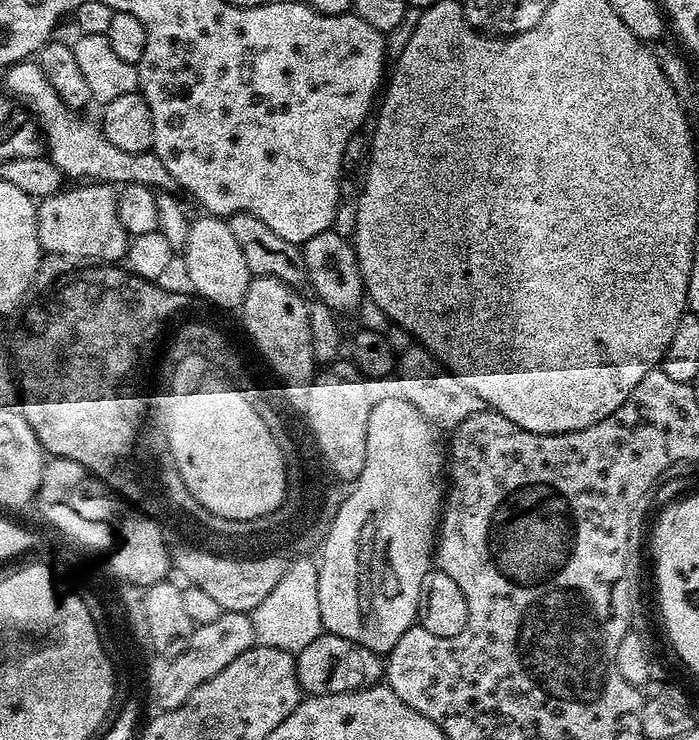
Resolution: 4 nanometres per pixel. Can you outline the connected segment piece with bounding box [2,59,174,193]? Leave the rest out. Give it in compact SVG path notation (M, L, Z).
M31 59L21 60L18 64L10 64L3 69L3 87L9 96L17 101L23 102L28 111L32 113L41 133L43 143L46 145L46 155L49 160L58 166L65 177L80 176L76 178L87 178L92 182L103 182L113 186L126 184L137 184L146 186L161 193L171 193L174 181L170 170L162 158L156 156L155 151L127 152L118 150L110 138L106 138L103 127L91 124L83 120L81 113L75 108L68 108L66 102L54 94L54 86L46 82L46 74L42 74L39 63Z

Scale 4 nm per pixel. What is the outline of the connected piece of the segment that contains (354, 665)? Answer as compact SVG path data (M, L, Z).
M322 634L300 652L295 653L296 673L301 689L308 696L329 696L339 692L358 692L381 683L384 664L381 653L372 652L353 640Z

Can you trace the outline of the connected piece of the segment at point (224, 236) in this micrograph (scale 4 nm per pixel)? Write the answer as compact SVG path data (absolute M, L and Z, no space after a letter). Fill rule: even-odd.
M211 214L201 217L201 220L196 218L191 221L189 237L186 238L182 253L188 280L210 303L221 304L224 308L239 309L244 303L250 279L246 258L242 258L242 246L238 246L234 234L230 234L227 219Z

